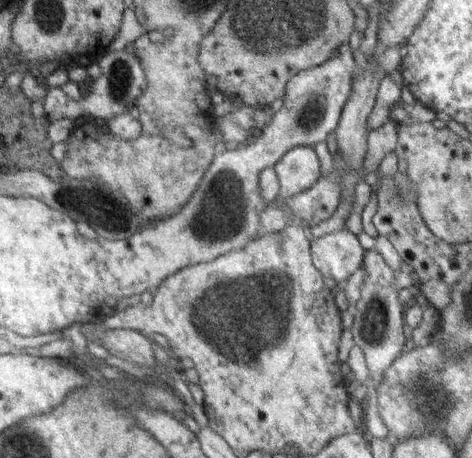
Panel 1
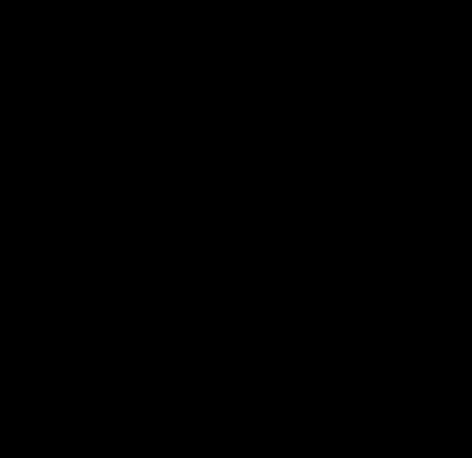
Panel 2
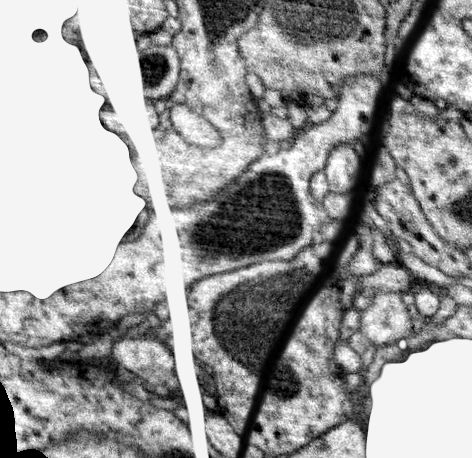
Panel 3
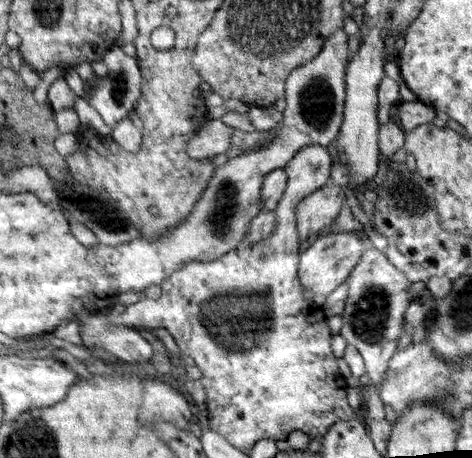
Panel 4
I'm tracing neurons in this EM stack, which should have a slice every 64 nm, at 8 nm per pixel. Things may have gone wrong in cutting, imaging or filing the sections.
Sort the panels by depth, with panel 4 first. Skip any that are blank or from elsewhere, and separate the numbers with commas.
4, 1, 3

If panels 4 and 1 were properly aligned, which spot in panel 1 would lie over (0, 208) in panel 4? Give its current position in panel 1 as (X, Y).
(3, 211)

